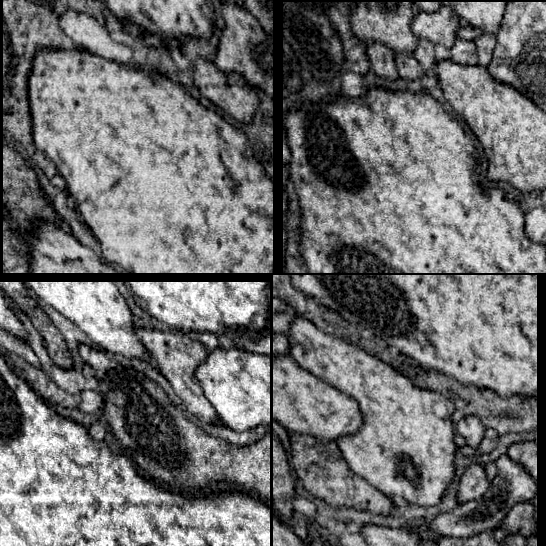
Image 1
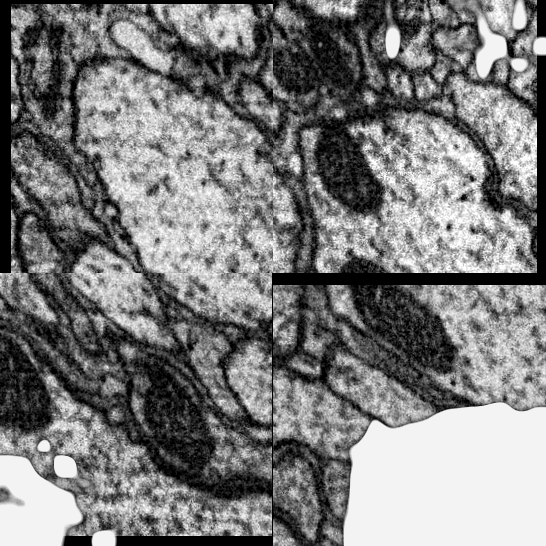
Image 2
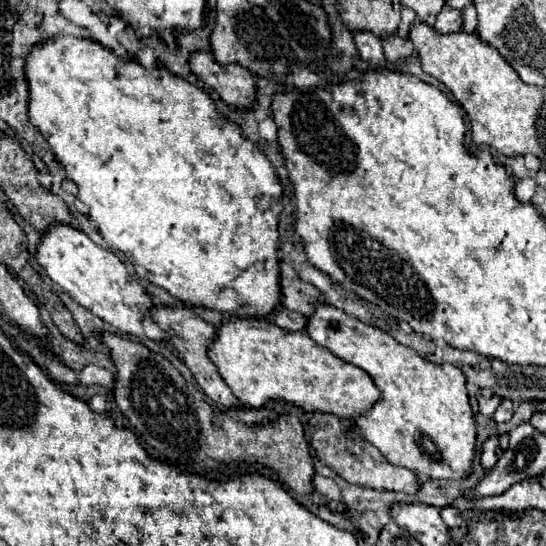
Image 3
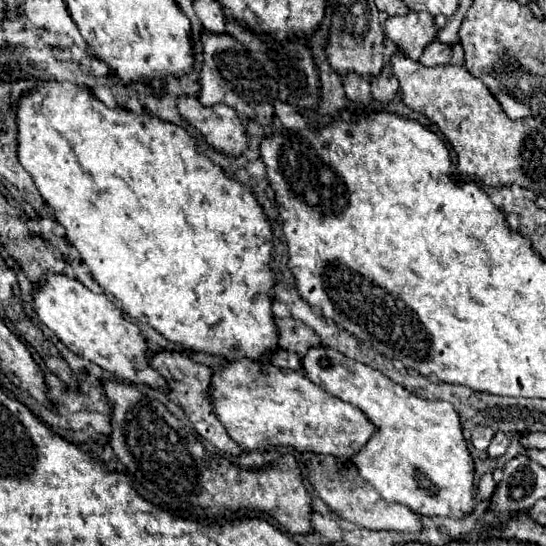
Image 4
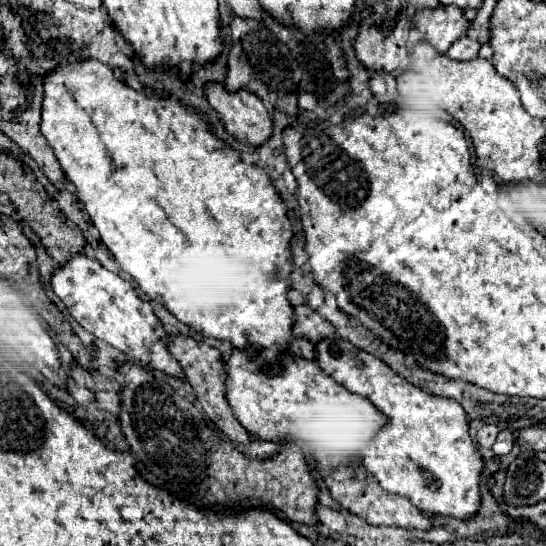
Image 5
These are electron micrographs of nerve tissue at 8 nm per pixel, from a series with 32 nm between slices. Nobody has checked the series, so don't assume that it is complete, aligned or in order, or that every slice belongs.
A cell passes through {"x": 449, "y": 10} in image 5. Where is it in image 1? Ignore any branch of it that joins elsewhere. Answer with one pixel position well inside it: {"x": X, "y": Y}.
{"x": 441, "y": 28}

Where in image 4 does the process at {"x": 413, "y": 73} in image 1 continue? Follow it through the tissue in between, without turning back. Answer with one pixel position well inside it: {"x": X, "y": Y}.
{"x": 383, "y": 89}

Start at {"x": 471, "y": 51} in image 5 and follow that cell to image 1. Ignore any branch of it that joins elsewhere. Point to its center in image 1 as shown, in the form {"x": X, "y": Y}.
{"x": 463, "y": 52}

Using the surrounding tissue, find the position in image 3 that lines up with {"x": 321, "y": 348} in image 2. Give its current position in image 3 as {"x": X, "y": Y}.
{"x": 297, "y": 299}

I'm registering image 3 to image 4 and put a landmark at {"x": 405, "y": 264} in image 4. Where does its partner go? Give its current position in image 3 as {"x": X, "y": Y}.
{"x": 416, "y": 229}

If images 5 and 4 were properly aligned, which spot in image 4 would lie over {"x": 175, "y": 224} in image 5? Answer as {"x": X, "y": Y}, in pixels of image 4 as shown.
{"x": 159, "y": 244}

